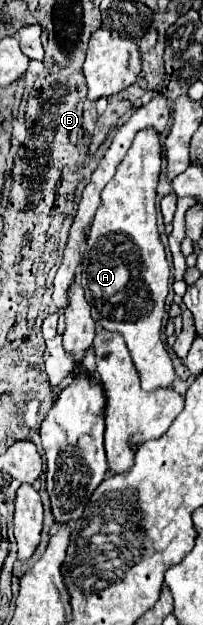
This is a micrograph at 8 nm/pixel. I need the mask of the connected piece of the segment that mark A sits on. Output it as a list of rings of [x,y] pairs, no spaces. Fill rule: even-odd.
[[[151,128],[139,132],[115,176],[103,188],[103,204],[87,234],[83,272],[79,276],[93,320],[125,338],[143,390],[171,388],[175,378],[171,358],[161,340],[161,320],[169,292],[169,262],[155,222],[155,186],[161,162],[159,134],[151,132]]]

